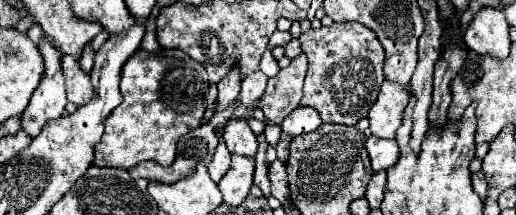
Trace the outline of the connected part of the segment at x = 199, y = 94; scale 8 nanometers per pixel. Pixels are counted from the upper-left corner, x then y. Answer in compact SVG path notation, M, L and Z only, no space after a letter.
M164 49L152 55L134 53L122 69L120 89L124 101L106 119L106 131L96 145L94 165L132 169L148 159L172 165L180 137L202 125L202 115L208 107L208 73L204 65L198 65L180 49Z

